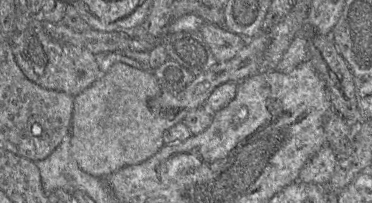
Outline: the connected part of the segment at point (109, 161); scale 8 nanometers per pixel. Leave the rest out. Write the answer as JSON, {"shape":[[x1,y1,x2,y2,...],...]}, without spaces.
{"shape":[[260,32,257,36,250,38,234,58,218,62,208,71,195,76,190,84,177,93,164,91,153,74,153,70,141,70,124,63,115,63,107,73,102,74,90,87,74,97,70,131,72,156,83,171,99,178,106,178,125,166,147,160,164,146,165,131,183,121,193,109,203,106,218,86,229,81,241,82,258,73,269,42,270,37,267,32]]}

